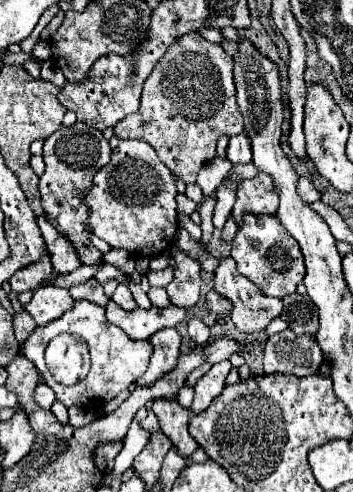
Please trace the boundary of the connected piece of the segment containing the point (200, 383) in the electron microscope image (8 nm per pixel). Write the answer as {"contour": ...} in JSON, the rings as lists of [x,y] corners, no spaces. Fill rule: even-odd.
{"contour":[[[223,360],[219,364],[213,364],[197,382],[195,382],[195,400],[191,406],[193,414],[203,412],[205,408],[209,408],[211,400],[223,390],[225,386],[225,378],[231,370],[231,362]]]}

